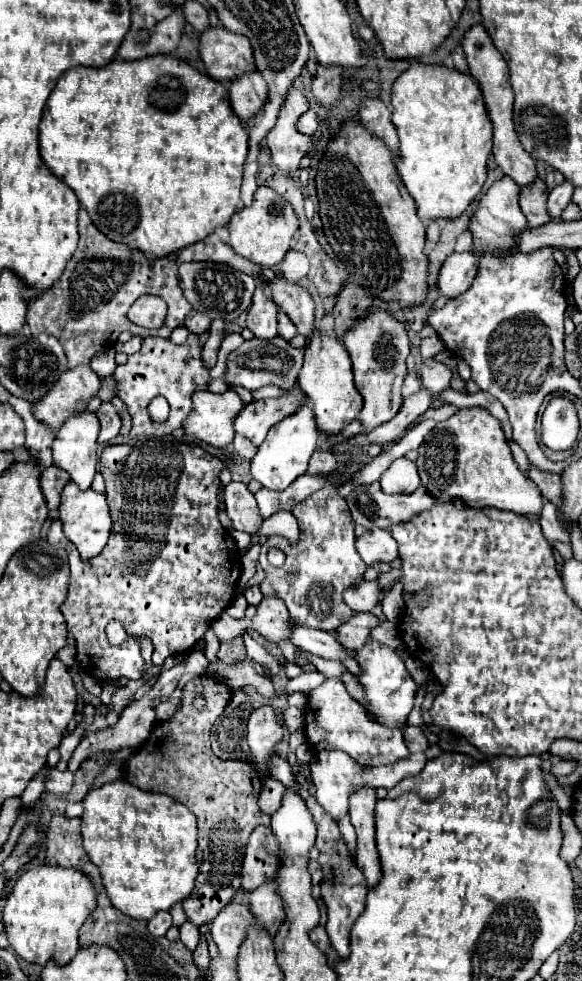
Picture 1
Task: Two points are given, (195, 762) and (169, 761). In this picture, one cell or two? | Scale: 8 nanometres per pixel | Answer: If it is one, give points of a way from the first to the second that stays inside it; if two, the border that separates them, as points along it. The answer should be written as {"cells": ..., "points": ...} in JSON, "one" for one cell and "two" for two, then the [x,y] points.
{"cells":"one","points":[[183,763]]}

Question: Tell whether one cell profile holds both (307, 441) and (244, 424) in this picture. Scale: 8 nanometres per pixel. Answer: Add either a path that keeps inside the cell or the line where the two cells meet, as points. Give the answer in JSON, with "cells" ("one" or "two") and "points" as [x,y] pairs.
{"cells":"two","points":[[258,446],[261,446],[261,443],[265,441],[267,433],[273,425],[276,425],[280,420],[298,410],[300,401]]}

